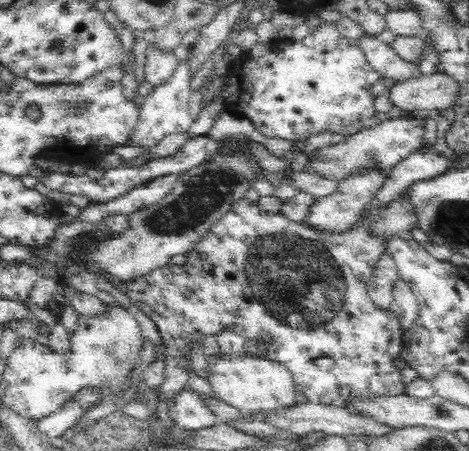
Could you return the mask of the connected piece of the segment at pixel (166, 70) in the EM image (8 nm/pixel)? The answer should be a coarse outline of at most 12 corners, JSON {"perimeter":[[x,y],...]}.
{"perimeter":[[157,42],[145,50],[144,77],[152,85],[167,80],[178,60],[173,48]]}

